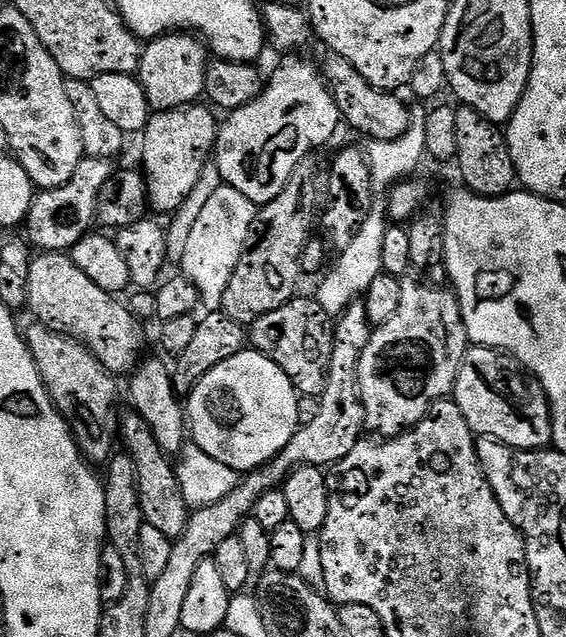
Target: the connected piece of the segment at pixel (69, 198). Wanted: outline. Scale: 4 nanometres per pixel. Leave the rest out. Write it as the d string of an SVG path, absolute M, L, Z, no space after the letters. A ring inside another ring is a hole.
M86 157L79 161L75 173L71 173L71 181L58 187L38 190L34 194L29 216L26 217L23 224L23 231L26 231L24 234L27 236L28 242L41 253L72 251L75 244L84 235L88 235L94 230L101 190L103 185L107 185L114 170L114 164L110 160Z

